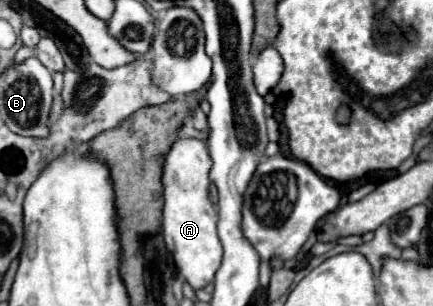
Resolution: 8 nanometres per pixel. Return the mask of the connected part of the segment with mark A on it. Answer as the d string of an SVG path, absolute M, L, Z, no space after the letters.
M177 139L163 167L163 239L179 275L183 275L193 289L203 289L213 281L223 257L223 247L217 237L217 207L209 199L209 171L211 157L199 139Z

